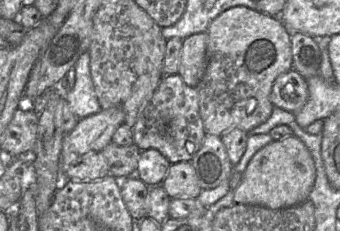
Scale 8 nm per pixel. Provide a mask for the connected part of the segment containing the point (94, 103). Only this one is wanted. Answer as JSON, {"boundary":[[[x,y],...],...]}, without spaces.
{"boundary":[[[84,52],[75,66],[75,83],[70,91],[54,86],[54,90],[65,99],[74,115],[80,120],[101,111],[90,72],[90,55]]]}

